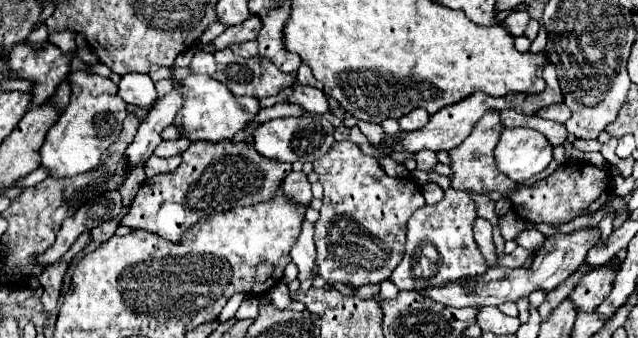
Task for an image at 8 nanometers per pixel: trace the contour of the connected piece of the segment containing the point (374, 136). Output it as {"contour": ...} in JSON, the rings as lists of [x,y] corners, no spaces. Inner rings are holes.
{"contour":[[[361,120],[357,126],[361,128],[361,132],[369,138],[369,142],[371,142],[373,146],[377,146],[381,152],[389,154],[389,150],[385,150],[385,148],[379,146],[379,144],[381,144],[381,138],[383,138],[383,128],[381,128],[379,124],[371,124],[371,122],[363,122],[363,120]]]}

